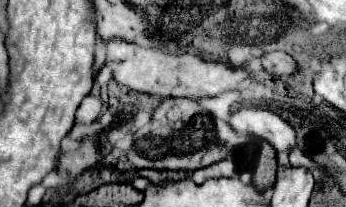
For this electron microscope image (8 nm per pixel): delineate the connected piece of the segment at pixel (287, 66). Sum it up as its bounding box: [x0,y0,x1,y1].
[261,51,297,77]

